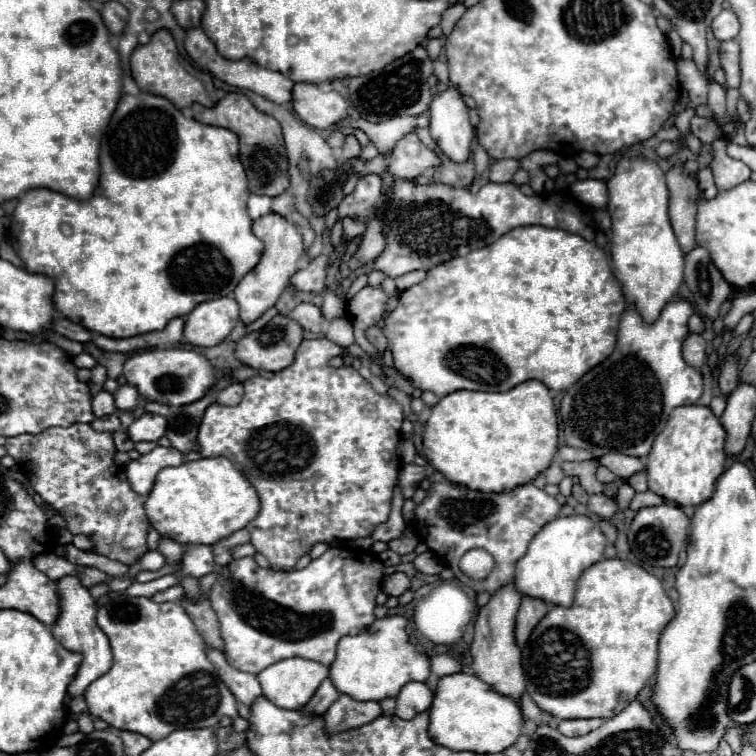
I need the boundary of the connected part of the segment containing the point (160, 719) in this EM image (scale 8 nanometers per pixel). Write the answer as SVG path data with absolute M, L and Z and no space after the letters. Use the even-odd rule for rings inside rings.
M121 596L121 598L113 600L113 602L107 602L107 604L99 606L99 610L97 610L97 626L107 634L107 638L111 642L111 648L113 648L113 666L111 666L111 670L107 674L103 674L95 682L91 682L89 688L85 690L85 702L87 702L89 714L105 720L109 726L113 726L117 730L137 732L137 734L147 736L153 742L159 740L159 738L165 738L169 732L179 730L179 728L215 728L223 716L229 716L229 718L237 716L237 700L235 700L235 696L225 686L225 682L215 674L215 666L211 666L211 662L209 662L207 654L205 654L203 636L195 630L195 624L191 622L191 618L187 616L187 612L183 610L183 606L179 602L155 604L149 598L125 598L125 596Z

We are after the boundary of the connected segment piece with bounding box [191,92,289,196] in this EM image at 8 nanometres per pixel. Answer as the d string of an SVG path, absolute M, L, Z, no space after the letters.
M229 92L223 100L219 100L213 108L205 108L201 104L193 104L193 118L203 124L223 126L237 134L239 138L239 162L243 164L247 178L249 178L249 190L253 194L265 194L265 196L279 196L289 188L287 178L287 152L283 144L281 126L275 118L269 114L259 112L251 100L241 92Z

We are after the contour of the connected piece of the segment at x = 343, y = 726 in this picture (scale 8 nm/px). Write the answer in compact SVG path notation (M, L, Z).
M341 694L337 702L325 712L325 724L329 732L343 732L349 728L363 726L381 716L379 702L359 702L347 694Z

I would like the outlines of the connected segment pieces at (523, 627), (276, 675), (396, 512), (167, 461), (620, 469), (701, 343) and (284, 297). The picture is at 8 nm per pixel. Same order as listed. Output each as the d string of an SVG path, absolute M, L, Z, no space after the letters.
M523 596L523 602L517 612L517 626L515 626L515 638L517 638L519 646L523 646L527 642L531 630L537 626L537 622L543 618L543 614L547 614L547 610L549 610L547 602L539 600L539 598Z
M287 658L257 674L263 694L287 710L303 708L327 676L327 666L305 658Z
M395 486L395 494L393 494L393 510L391 510L391 516L387 522L379 524L375 528L375 532L371 534L373 540L383 540L383 542L391 542L395 538L401 538L403 530L405 530L405 520L401 516L401 506L403 506L403 494L401 494L401 488Z
M157 446L153 452L141 456L139 460L129 462L125 472L127 472L127 480L131 488L137 494L147 496L155 484L157 472L167 466L179 466L179 464L183 464L183 456L179 454L179 450Z
M605 454L603 458L599 458L599 462L607 466L615 476L621 476L621 478L629 478L631 474L645 470L643 460L627 454Z
M689 334L685 344L683 344L683 358L685 362L699 370L705 362L705 340L699 336L699 334Z
M287 286L281 294L281 298L277 300L275 308L281 312L281 314L289 314L299 302L309 302L309 304L315 304L321 308L323 304L323 296L321 294L311 294L311 292L301 292L301 290L295 290L293 286Z

